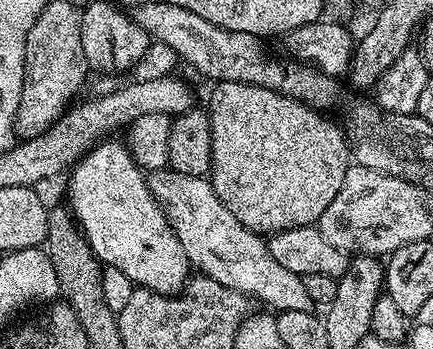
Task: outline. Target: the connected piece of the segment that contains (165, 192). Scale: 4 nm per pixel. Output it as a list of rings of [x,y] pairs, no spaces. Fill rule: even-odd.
[[[164,168],[151,172],[148,180],[150,194],[158,201],[163,215],[180,239],[191,266],[198,268],[199,265],[202,268],[199,270],[216,283],[247,298],[255,297],[271,305],[266,306],[271,310],[304,311],[311,308],[312,296],[305,280],[272,259],[269,244],[259,234],[244,228],[240,219],[220,203],[206,177],[180,175]]]

